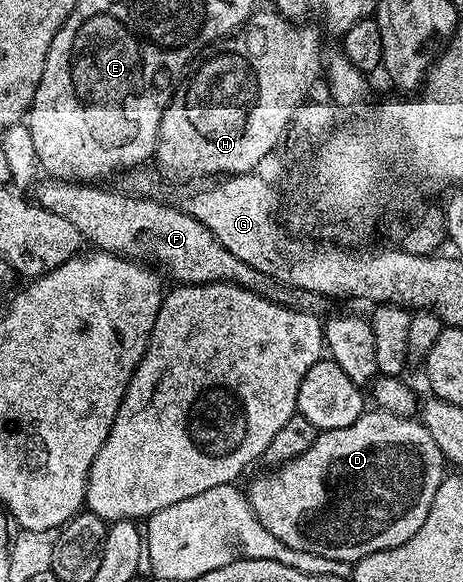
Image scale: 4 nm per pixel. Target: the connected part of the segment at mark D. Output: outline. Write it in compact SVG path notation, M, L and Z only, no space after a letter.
M374 408L372 411L362 413L359 419L355 419L355 423L351 423L351 427L318 432L315 443L311 443L311 447L307 447L307 451L303 455L299 455L294 461L289 461L279 468L268 471L267 475L255 478L249 489L247 488L249 503L267 531L271 532L271 535L275 535L275 539L279 539L279 543L287 543L287 547L295 547L295 551L311 551L311 555L323 555L323 559L339 559L356 563L359 559L363 559L375 551L394 549L407 543L407 539L411 539L411 535L415 535L415 531L419 531L419 527L423 527L433 506L435 491L439 491L442 481L447 476L447 462L443 451L431 437L431 431L422 425L420 420L413 417L400 417L394 413L387 413L383 409Z

